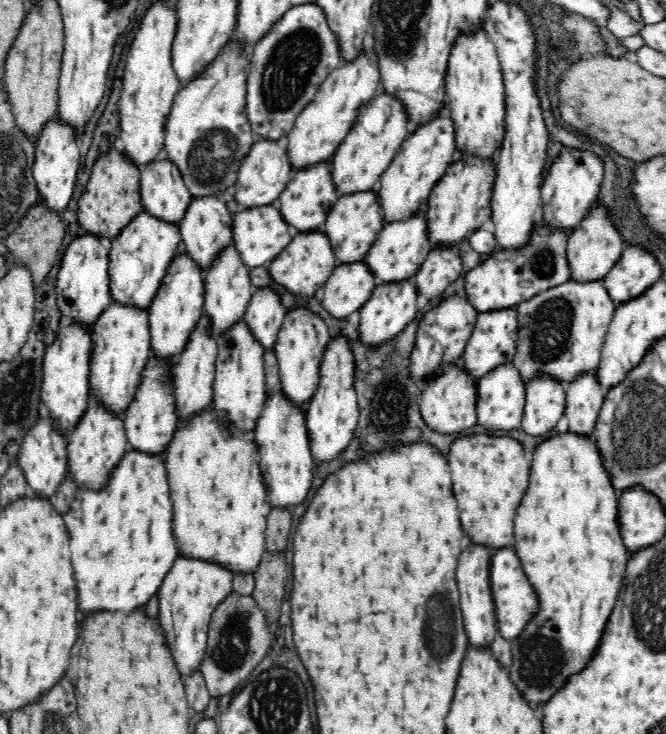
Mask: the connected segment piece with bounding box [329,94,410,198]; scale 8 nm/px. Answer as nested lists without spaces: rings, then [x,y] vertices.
[[[386,94],[374,97],[359,112],[357,122],[338,147],[330,164],[330,182],[334,183],[338,198],[375,191],[380,177],[394,161],[402,143],[409,137],[409,133],[410,127],[407,124],[406,113],[400,102],[389,98]]]

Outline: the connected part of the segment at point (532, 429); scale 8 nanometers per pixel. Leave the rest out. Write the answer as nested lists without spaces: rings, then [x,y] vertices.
[[[538,377],[525,389],[525,409],[522,432],[530,438],[548,436],[564,416],[566,408],[565,388],[548,377]]]

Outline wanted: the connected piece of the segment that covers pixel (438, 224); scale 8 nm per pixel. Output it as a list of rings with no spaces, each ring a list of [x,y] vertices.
[[[479,160],[454,162],[437,182],[421,214],[426,224],[426,239],[430,243],[430,250],[458,250],[462,240],[469,238],[472,232],[480,229],[486,220],[491,219],[493,213],[491,196],[496,171],[494,167]]]

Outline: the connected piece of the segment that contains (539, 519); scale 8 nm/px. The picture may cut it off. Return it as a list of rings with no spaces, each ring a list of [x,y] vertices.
[[[567,432],[546,439],[536,447],[530,488],[522,498],[514,522],[514,550],[528,582],[536,590],[538,612],[514,640],[510,639],[512,666],[504,669],[528,704],[540,706],[540,702],[548,702],[558,694],[562,690],[560,686],[566,686],[570,676],[580,674],[590,664],[600,646],[602,634],[620,596],[628,564],[616,518],[614,488],[591,438],[582,439]]]

